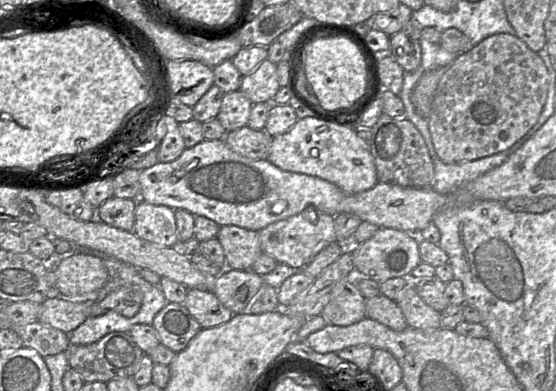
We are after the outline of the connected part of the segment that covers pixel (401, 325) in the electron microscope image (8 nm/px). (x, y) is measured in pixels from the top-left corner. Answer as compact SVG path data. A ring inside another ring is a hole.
M379 294L366 299L366 317L395 331L404 331L408 324L396 301Z

